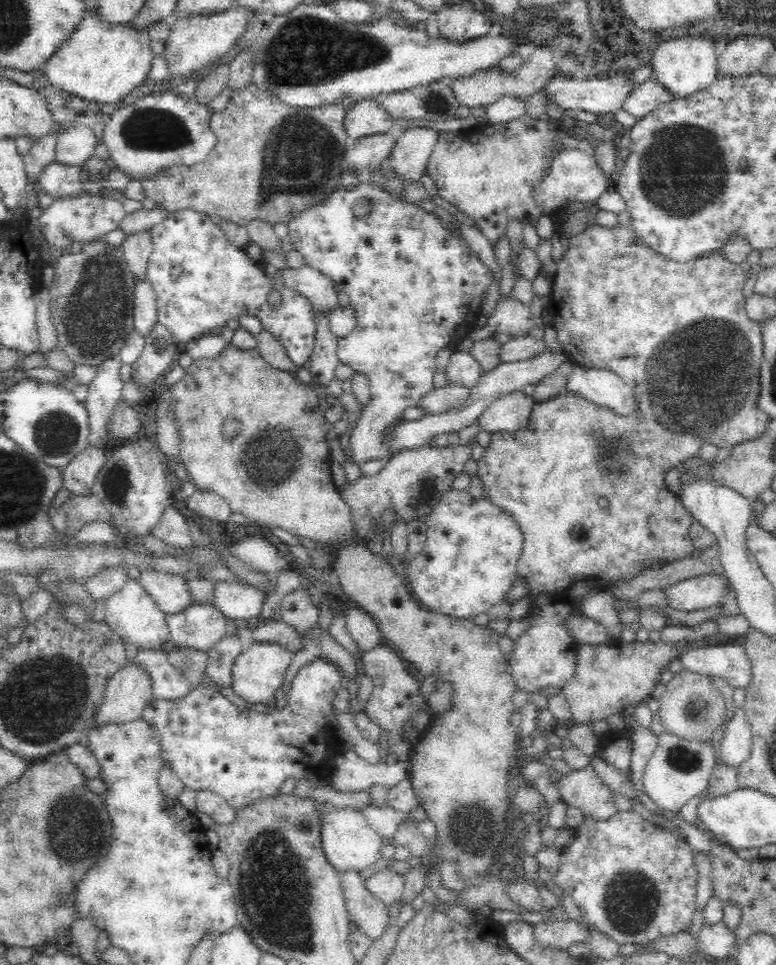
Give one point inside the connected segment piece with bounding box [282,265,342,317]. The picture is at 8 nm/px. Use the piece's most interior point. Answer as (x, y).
(310, 282)

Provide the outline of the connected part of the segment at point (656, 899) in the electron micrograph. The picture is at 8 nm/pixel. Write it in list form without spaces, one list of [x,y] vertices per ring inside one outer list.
[[[620,811],[608,820],[598,822],[585,818],[585,823],[577,828],[577,841],[565,855],[561,854],[560,860],[559,869],[552,872],[553,881],[564,890],[565,894],[570,896],[570,899],[573,899],[575,906],[579,908],[581,916],[586,921],[586,926],[592,931],[608,936],[620,945],[646,945],[649,942],[655,943],[662,938],[668,938],[668,936],[674,936],[679,932],[689,930],[692,926],[692,917],[696,911],[696,883],[698,878],[696,862],[694,862],[694,850],[685,840],[681,840],[676,834],[668,830],[657,828],[636,811]]]

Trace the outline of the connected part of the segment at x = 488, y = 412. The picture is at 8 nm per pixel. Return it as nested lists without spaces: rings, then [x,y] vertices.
[[[522,389],[512,390],[495,400],[478,418],[480,429],[489,433],[514,432],[525,424],[536,400]]]

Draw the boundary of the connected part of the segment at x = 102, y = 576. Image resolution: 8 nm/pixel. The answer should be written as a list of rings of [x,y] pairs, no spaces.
[[[102,564],[94,570],[94,573],[87,573],[77,582],[86,588],[93,602],[105,602],[122,585],[122,580],[126,576],[124,569],[112,568],[108,564]]]

